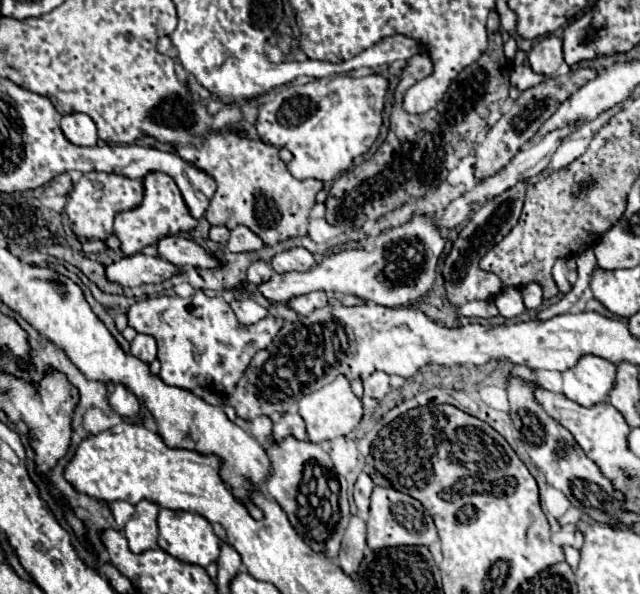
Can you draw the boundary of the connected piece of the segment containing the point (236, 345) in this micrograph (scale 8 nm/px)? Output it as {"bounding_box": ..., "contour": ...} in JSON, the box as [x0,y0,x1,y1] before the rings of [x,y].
{"bounding_box":[128,290,284,396],"contour":[[[200,290],[190,298],[156,296],[140,300],[128,310],[128,326],[156,340],[158,360],[162,364],[160,378],[164,384],[186,390],[202,386],[218,396],[228,396],[236,388],[252,356],[272,343],[284,326],[284,320],[266,316],[252,326],[242,326],[222,296],[206,296]]]}

